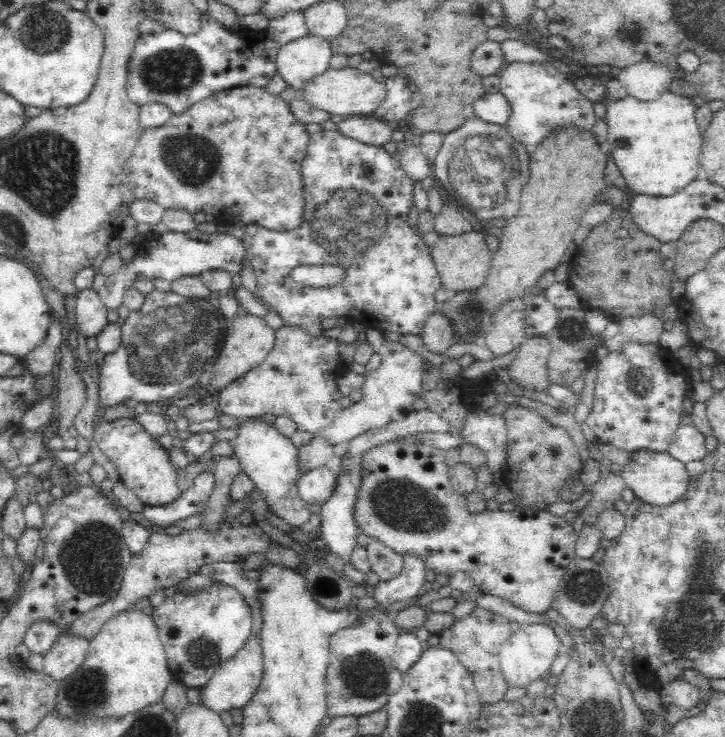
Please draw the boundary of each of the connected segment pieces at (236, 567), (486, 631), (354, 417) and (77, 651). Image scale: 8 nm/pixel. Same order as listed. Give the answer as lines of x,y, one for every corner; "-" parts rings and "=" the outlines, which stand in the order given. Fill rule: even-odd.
238,561
206,563
197,570
204,578
233,586
252,606
258,596
258,586
244,572
242,563
=
476,606
466,618
456,619
451,628
439,634
439,646
452,649
456,653
456,657
460,659
460,663
470,671
470,675
474,679
476,692
483,705
502,701
502,697
508,689
500,670
498,654
501,644
507,641
513,633
510,623
499,614
=
365,328
366,341
380,355
382,362
376,370
364,375
364,386
361,388
362,399
354,402
349,408
343,409
330,426
319,431
333,445
346,442
354,435
367,430
386,426
392,422
403,420
414,410
416,400
423,399
426,390
423,388
425,360
409,350
402,342
393,342
384,337
384,332
376,328
=
60,632
55,643
44,654
43,672
55,681
65,679
79,667
88,649
88,639
68,632

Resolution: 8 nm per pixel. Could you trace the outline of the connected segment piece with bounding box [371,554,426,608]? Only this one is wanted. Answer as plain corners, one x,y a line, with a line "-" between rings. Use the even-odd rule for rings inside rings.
406,554
402,572
392,580
377,583
371,597
376,602
376,606
382,606
382,608
388,608
394,602
418,597
426,582
425,574
422,560
413,554

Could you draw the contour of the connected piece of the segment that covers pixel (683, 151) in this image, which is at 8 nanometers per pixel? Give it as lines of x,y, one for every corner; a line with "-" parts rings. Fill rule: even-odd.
668,90
662,91
654,100
649,101
638,100
630,95
619,99
608,99
605,107
609,134
606,148
610,150
626,180
627,191
647,195
673,195
702,175
699,156
703,134
700,134
700,127
696,124
697,106
692,98
680,96

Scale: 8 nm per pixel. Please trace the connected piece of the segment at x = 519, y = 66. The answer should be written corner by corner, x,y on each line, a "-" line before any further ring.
511,62
507,63
500,70
500,94
508,101
510,105
510,116
508,120
501,124
501,127
506,130
514,141
523,145
526,150
535,150
544,140
556,137
562,130
568,132
575,128
577,132
592,132
592,128
596,126
596,112
594,111
594,103
584,97
578,91
572,80
556,67
548,66
547,64
528,64
527,62

